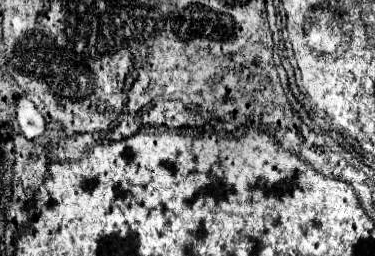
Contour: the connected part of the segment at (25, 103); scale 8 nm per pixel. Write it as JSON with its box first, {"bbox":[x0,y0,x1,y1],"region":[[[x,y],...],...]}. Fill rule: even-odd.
{"bbox":[17,97,45,139],"region":[[[17,97],[17,125],[27,139],[35,139],[45,131],[45,119],[27,97]]]}

